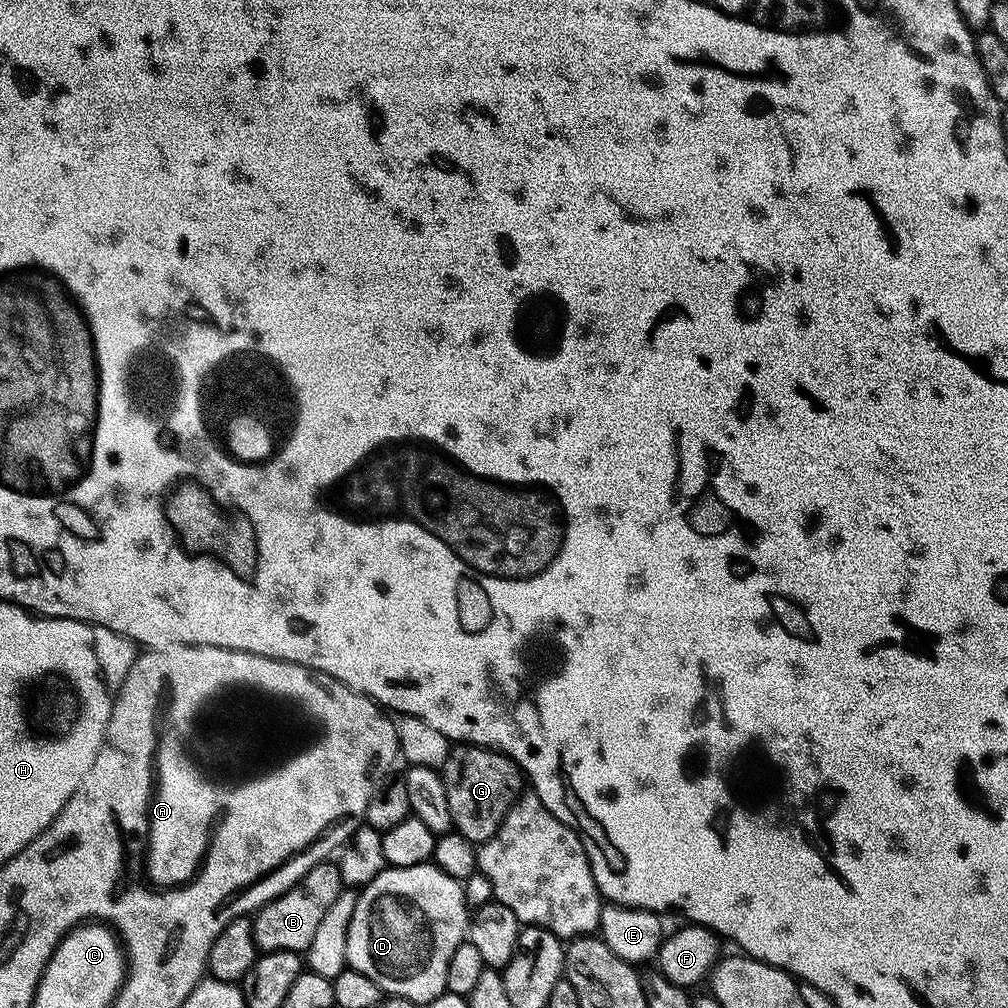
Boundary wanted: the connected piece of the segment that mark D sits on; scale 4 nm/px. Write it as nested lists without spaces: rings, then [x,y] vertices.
[[[429,862],[409,868],[388,866],[359,893],[357,909],[350,922],[348,968],[365,975],[388,996],[406,998],[427,1006],[448,992],[450,966],[459,948],[469,939],[470,909],[464,897],[465,885]]]

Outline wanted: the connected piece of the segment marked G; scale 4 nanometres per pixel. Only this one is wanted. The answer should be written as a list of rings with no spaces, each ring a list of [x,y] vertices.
[[[477,744],[453,747],[443,766],[442,775],[446,798],[450,801],[452,827],[475,846],[490,842],[494,834],[498,834],[502,822],[506,822],[510,810],[526,792],[526,777],[521,772],[520,765],[515,764],[503,752],[479,748]]]

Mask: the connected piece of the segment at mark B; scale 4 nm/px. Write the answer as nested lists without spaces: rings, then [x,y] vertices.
[[[336,862],[320,864],[302,882],[298,882],[284,896],[280,896],[273,904],[267,904],[255,913],[254,942],[260,947],[261,953],[294,952],[307,954],[314,944],[314,937],[321,928],[321,923],[330,908],[345,895],[346,887],[340,873],[340,865]]]

